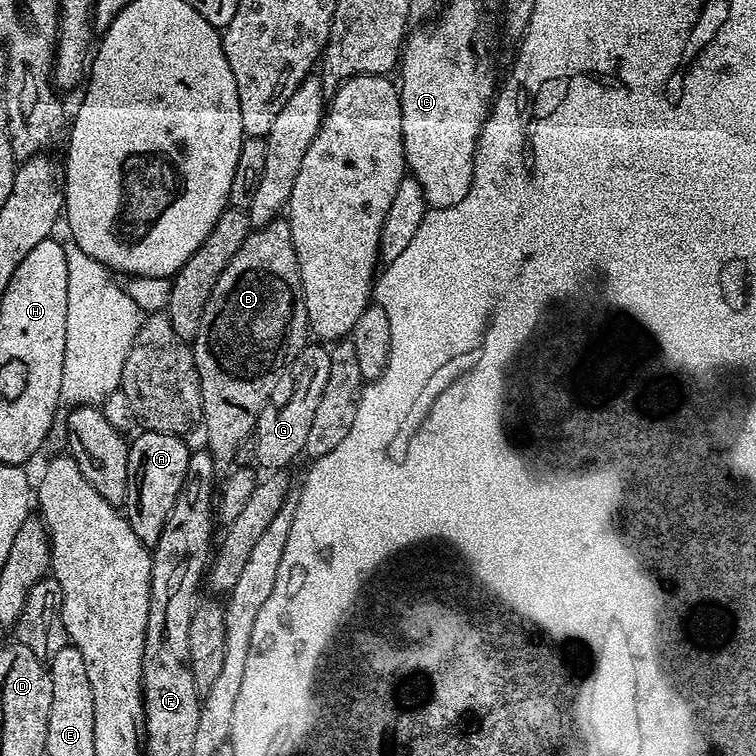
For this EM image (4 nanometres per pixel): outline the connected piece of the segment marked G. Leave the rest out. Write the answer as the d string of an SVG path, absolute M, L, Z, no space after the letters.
M309 342L290 362L290 366L278 378L274 394L266 402L262 414L258 414L255 434L257 436L258 458L256 464L264 470L284 470L284 467L304 452L318 402L330 377L330 351L323 343Z

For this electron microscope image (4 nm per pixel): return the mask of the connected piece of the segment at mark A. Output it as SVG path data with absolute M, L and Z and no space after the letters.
M147 430L140 434L136 441L133 439L128 445L128 497L124 499L123 507L130 522L130 530L138 534L138 542L151 550L156 547L158 538L162 538L166 518L170 518L178 490L182 490L190 447L183 435Z

